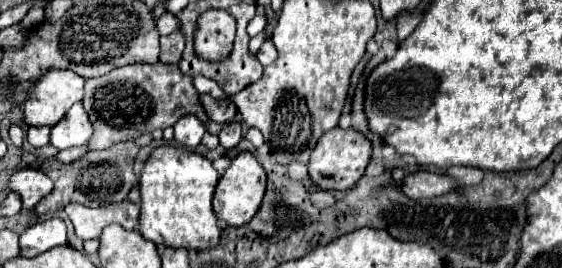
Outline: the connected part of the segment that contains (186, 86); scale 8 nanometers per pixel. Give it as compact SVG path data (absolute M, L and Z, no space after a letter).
M161 61L153 65L127 65L103 77L87 79L83 107L93 123L91 141L85 145L89 149L107 149L119 141L137 139L155 129L173 127L183 113L193 113L207 123L191 77L181 73L177 65L163 65Z

